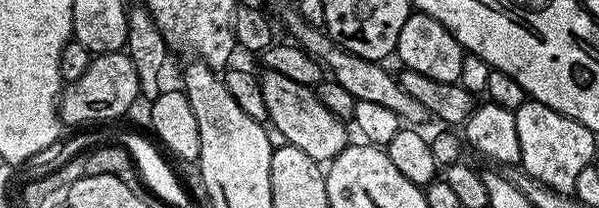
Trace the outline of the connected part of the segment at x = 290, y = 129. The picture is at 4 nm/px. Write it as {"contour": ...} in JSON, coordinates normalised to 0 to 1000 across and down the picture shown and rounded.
{"contour":[[[442,337],[439,356],[432,385],[437,466],[444,481],[446,587],[464,611],[466,635],[477,659],[479,702],[504,716],[514,755],[533,784],[553,779],[583,702],[579,596],[538,505],[519,413],[484,389],[484,370],[471,370],[471,351]]]}

